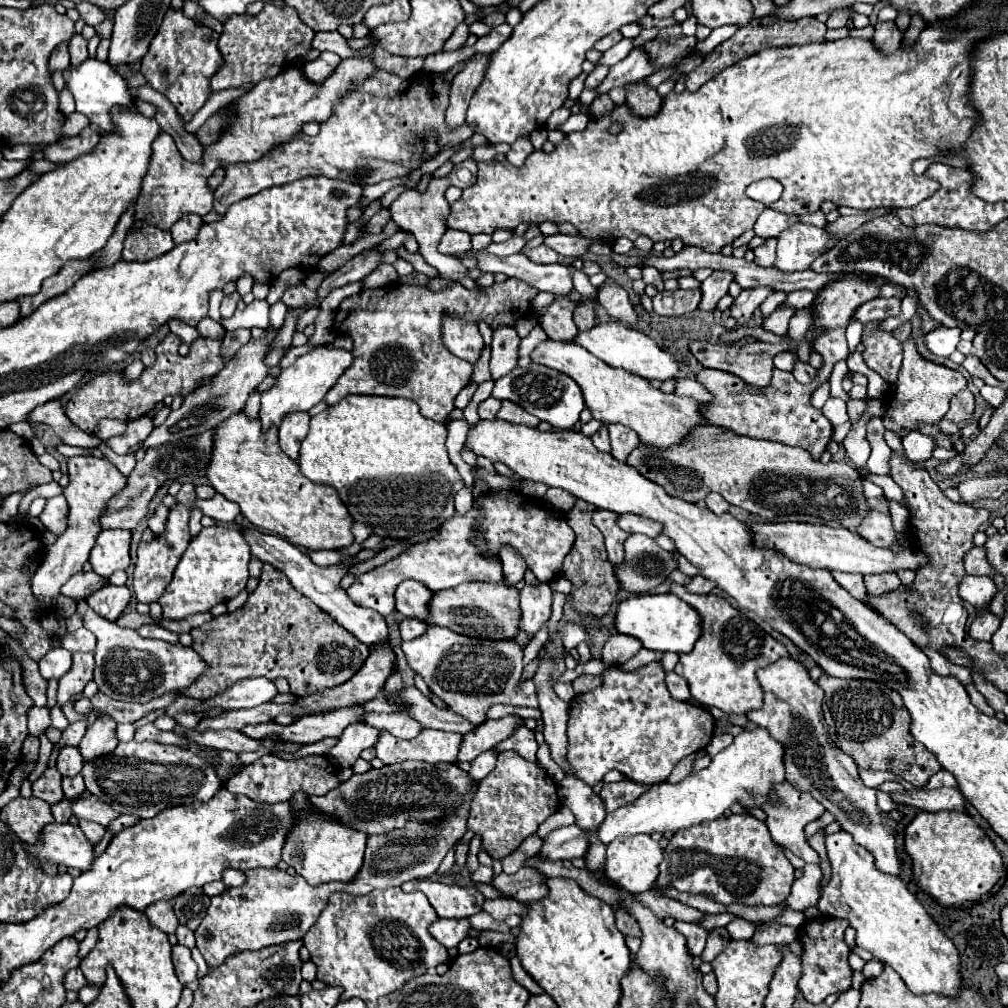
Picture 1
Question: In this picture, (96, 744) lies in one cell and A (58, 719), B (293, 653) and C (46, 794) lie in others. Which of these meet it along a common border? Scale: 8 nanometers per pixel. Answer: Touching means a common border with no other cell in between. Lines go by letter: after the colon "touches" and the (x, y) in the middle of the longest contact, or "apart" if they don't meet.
A: apart
B: touches (109, 715)
C: apart

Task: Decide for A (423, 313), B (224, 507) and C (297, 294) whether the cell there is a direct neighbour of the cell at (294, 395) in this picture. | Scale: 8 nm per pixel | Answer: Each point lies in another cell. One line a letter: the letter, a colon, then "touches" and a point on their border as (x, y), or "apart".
A: touches (339, 376)
B: apart
C: apart

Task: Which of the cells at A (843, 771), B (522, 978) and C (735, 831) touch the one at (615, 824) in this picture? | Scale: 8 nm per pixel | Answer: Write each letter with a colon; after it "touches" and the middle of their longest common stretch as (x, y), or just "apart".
A: touches (781, 743)
B: apart
C: touches (698, 823)

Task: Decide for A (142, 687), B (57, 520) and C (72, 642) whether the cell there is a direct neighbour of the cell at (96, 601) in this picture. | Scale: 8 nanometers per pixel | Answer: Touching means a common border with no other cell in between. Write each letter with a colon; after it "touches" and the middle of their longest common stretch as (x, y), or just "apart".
A: touches (99, 614)
B: apart
C: apart

